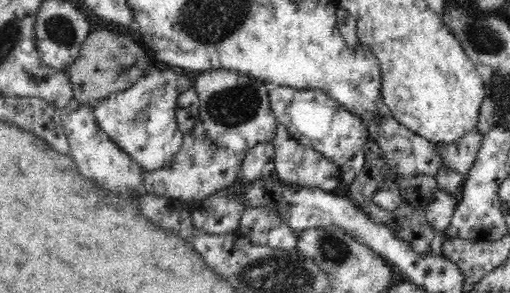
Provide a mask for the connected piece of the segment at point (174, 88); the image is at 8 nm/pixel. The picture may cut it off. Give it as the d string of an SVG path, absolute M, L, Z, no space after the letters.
M173 67L155 69L151 74L142 76L128 91L111 95L108 100L94 109L101 127L112 140L125 149L135 162L139 162L145 172L156 172L163 169L182 149L186 134L178 127L178 103L186 91L195 89L194 85L194 79L190 79L184 73L178 73L177 69L174 71Z

